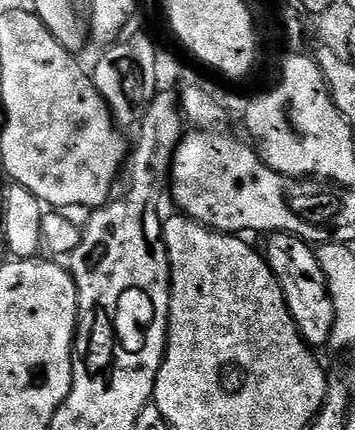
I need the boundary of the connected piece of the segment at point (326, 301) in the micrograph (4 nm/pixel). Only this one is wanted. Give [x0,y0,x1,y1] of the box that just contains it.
[263,234,335,349]

